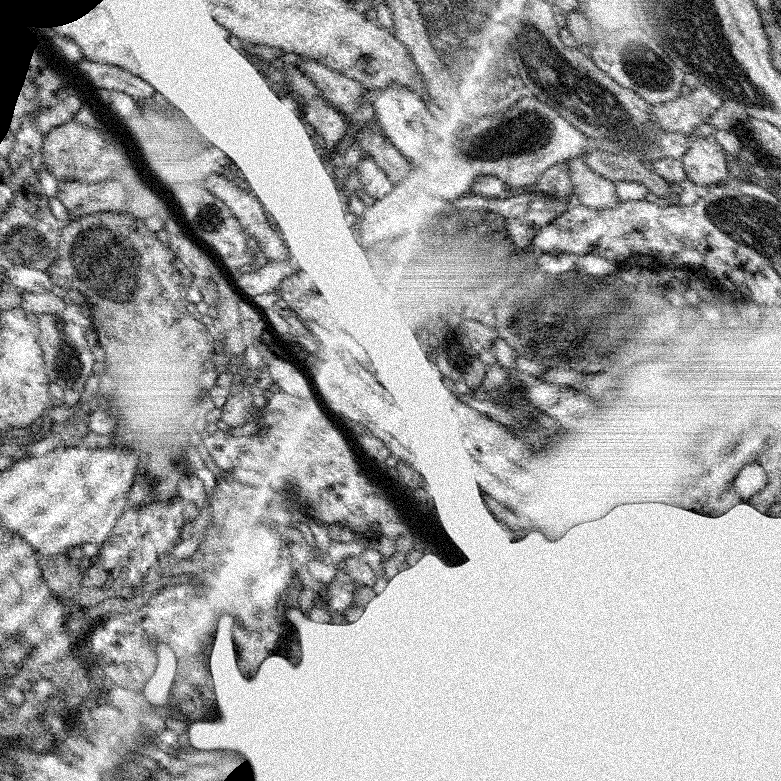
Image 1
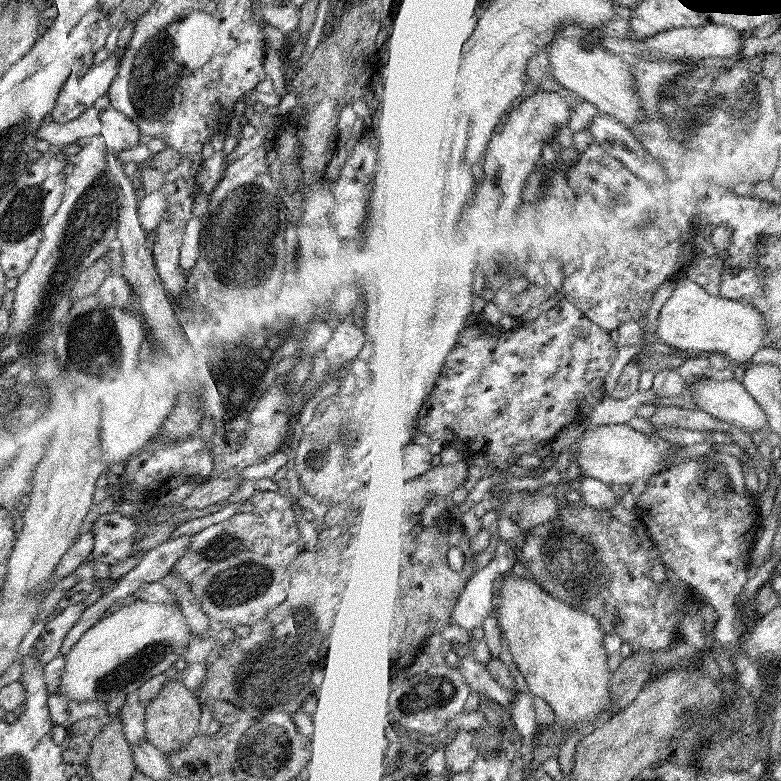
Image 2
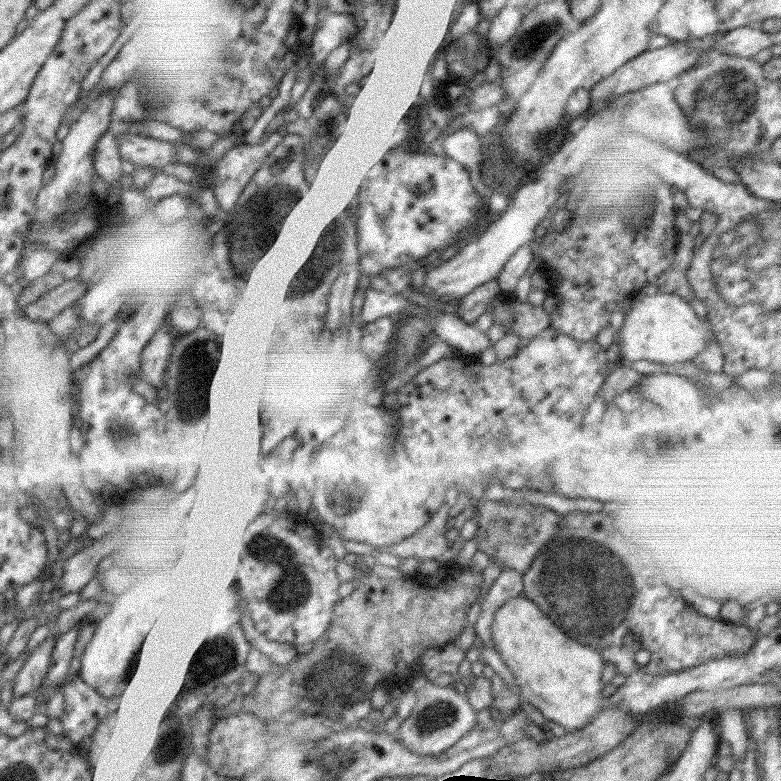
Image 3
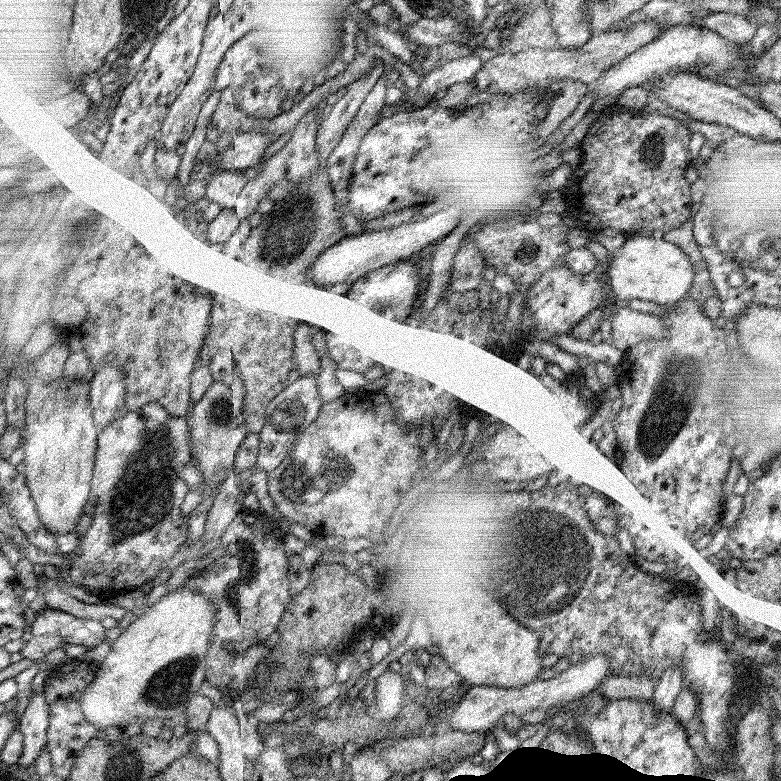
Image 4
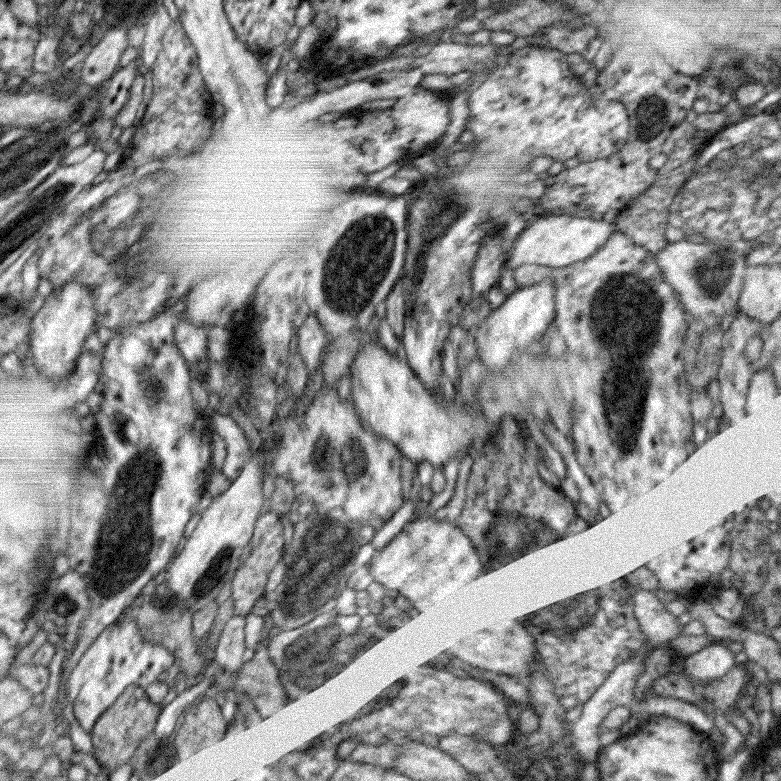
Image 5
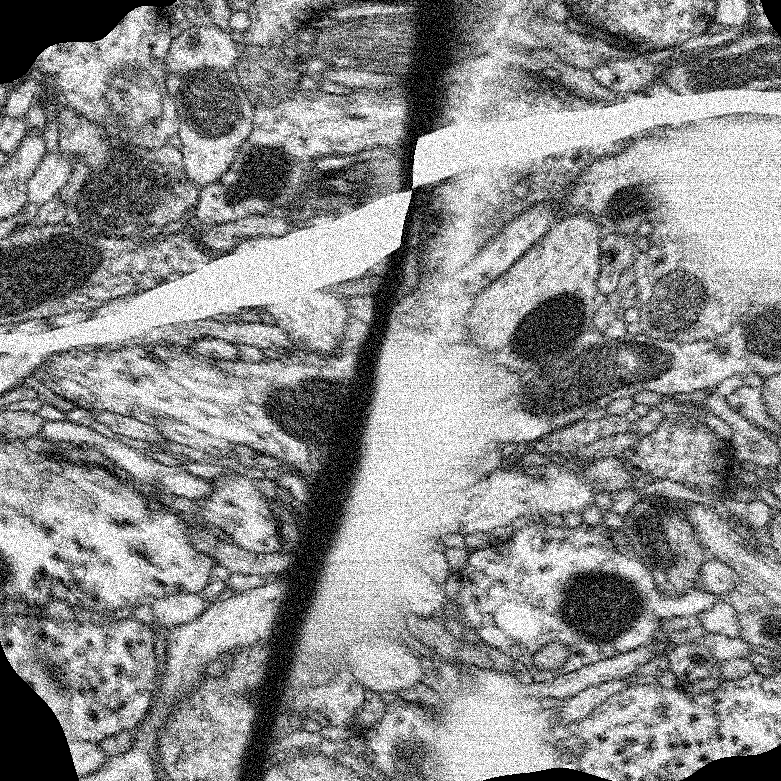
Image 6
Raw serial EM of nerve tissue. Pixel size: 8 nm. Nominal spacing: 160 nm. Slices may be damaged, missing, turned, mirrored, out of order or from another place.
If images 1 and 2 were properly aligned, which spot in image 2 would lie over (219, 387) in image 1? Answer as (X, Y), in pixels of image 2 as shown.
(438, 500)

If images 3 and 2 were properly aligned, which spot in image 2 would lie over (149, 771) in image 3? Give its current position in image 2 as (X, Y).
(105, 749)

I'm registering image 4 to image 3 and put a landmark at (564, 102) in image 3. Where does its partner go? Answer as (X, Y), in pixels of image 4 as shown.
(566, 64)

